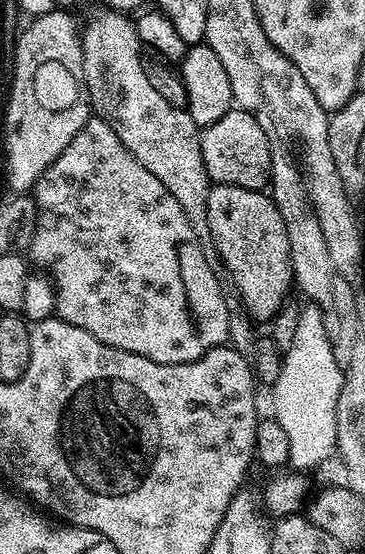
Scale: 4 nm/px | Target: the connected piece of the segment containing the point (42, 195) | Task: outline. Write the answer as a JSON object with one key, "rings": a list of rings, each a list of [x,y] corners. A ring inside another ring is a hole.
{"rings":[[[91,119],[64,147],[56,163],[40,175],[32,196],[38,207],[38,222],[28,253],[32,261],[34,256],[35,266],[48,270],[54,282],[56,313],[63,321],[96,335],[108,347],[132,351],[132,355],[144,355],[152,363],[165,365],[199,361],[208,350],[229,342],[221,283],[208,267],[182,206],[134,158],[107,121]]]}

